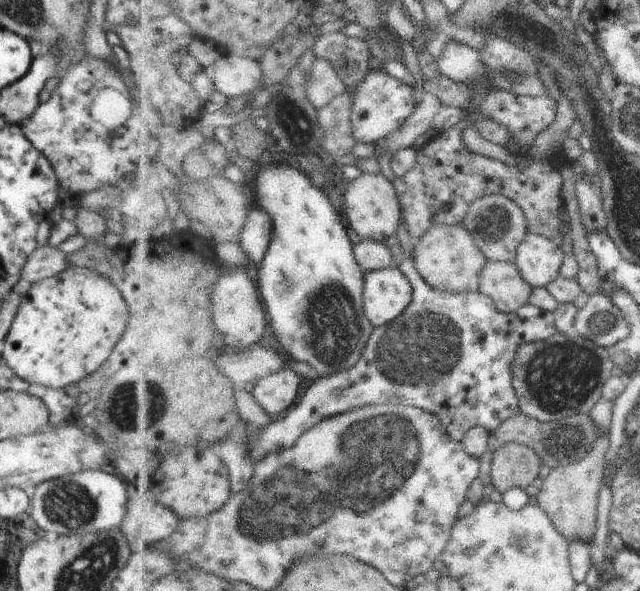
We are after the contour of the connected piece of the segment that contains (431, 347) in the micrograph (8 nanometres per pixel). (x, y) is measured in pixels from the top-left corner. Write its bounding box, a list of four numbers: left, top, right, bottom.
[250,257,560,464]

